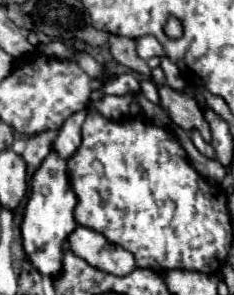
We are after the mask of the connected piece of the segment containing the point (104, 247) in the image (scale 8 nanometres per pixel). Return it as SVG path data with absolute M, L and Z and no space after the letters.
M78 226L68 236L68 246L76 256L84 258L90 266L102 272L108 272L114 276L128 276L136 270L134 256L128 250L108 242L102 234L90 228Z

